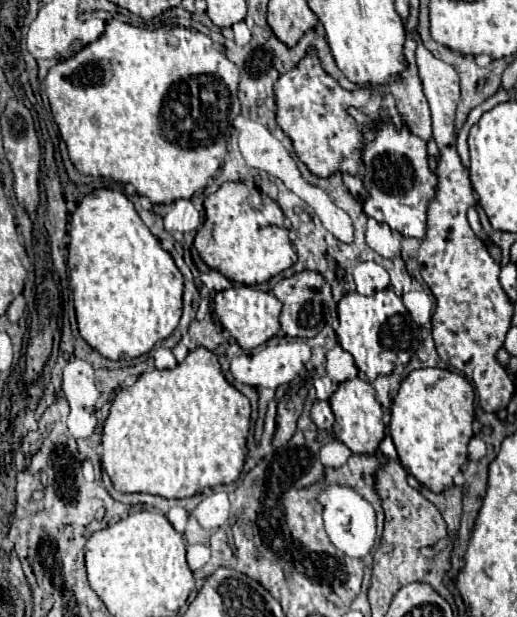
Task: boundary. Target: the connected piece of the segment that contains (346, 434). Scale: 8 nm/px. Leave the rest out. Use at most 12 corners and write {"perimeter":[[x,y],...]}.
{"perimeter":[[344,381],[330,397],[336,439],[372,455],[386,425],[374,387]]}

